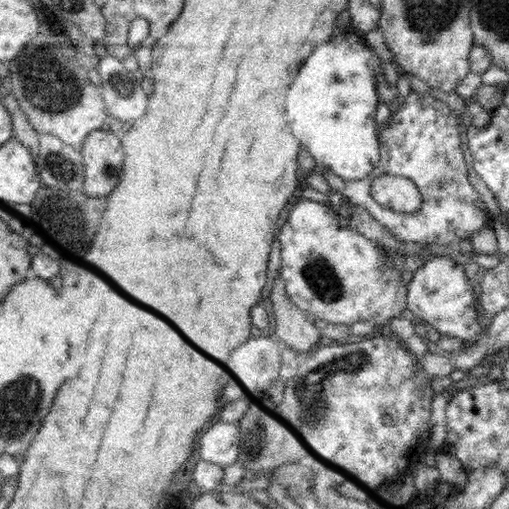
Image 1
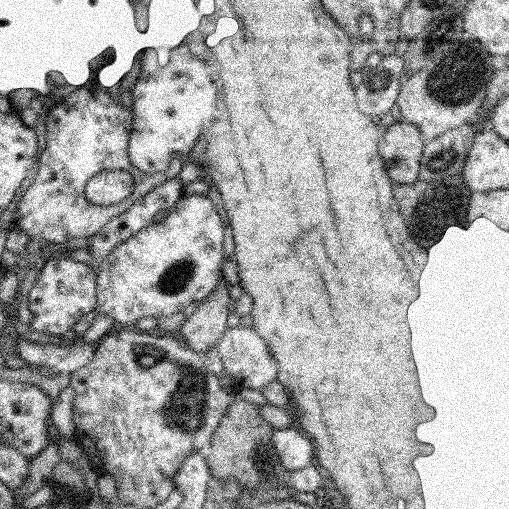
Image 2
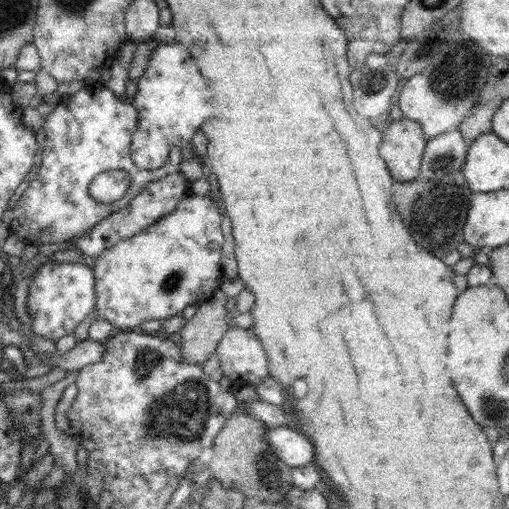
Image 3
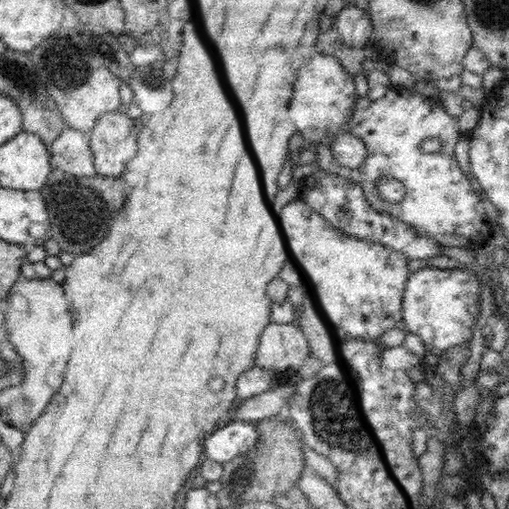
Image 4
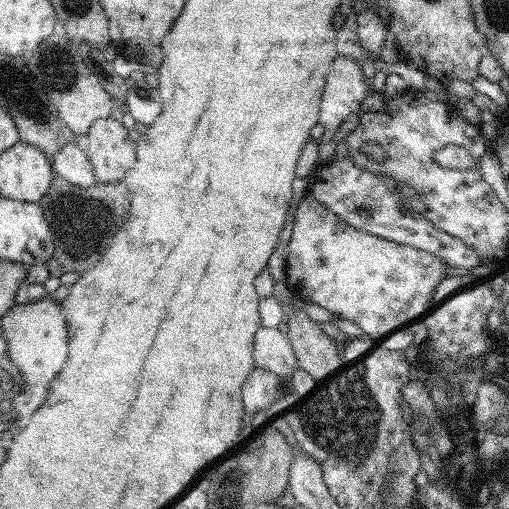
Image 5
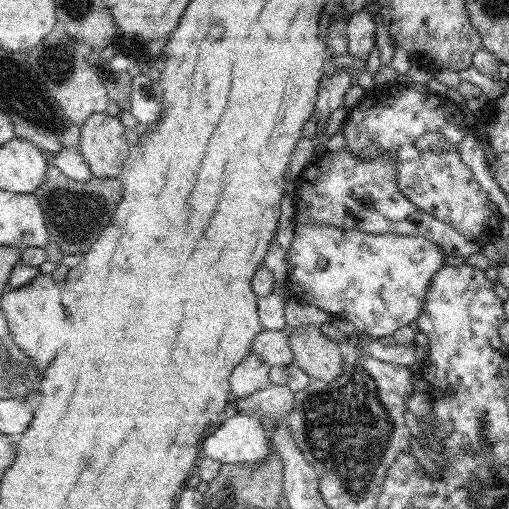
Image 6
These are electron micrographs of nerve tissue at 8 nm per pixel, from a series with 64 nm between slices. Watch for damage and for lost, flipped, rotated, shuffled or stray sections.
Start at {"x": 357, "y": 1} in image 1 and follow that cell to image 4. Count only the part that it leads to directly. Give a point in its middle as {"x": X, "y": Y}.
{"x": 354, "y": 28}

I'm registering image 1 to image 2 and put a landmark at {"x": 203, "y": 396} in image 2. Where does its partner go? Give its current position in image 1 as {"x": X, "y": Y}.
{"x": 297, "y": 406}

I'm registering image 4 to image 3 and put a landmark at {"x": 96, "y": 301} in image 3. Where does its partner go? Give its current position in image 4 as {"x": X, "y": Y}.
{"x": 398, "y": 307}

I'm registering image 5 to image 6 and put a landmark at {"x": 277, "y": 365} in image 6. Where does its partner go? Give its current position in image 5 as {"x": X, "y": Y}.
{"x": 284, "y": 370}

